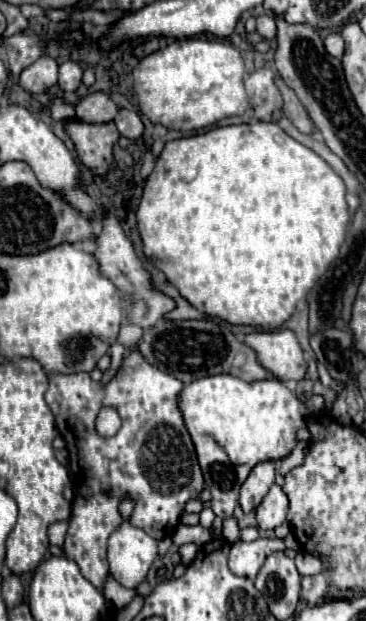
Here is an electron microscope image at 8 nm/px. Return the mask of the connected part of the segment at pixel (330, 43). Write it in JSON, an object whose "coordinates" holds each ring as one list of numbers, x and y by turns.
{"coordinates":[[329,34,327,38,325,38,325,48,327,48,327,52,331,54,331,56,335,56,335,58,341,58,343,56,343,52,345,52,345,40,343,40,343,36,341,34]]}

